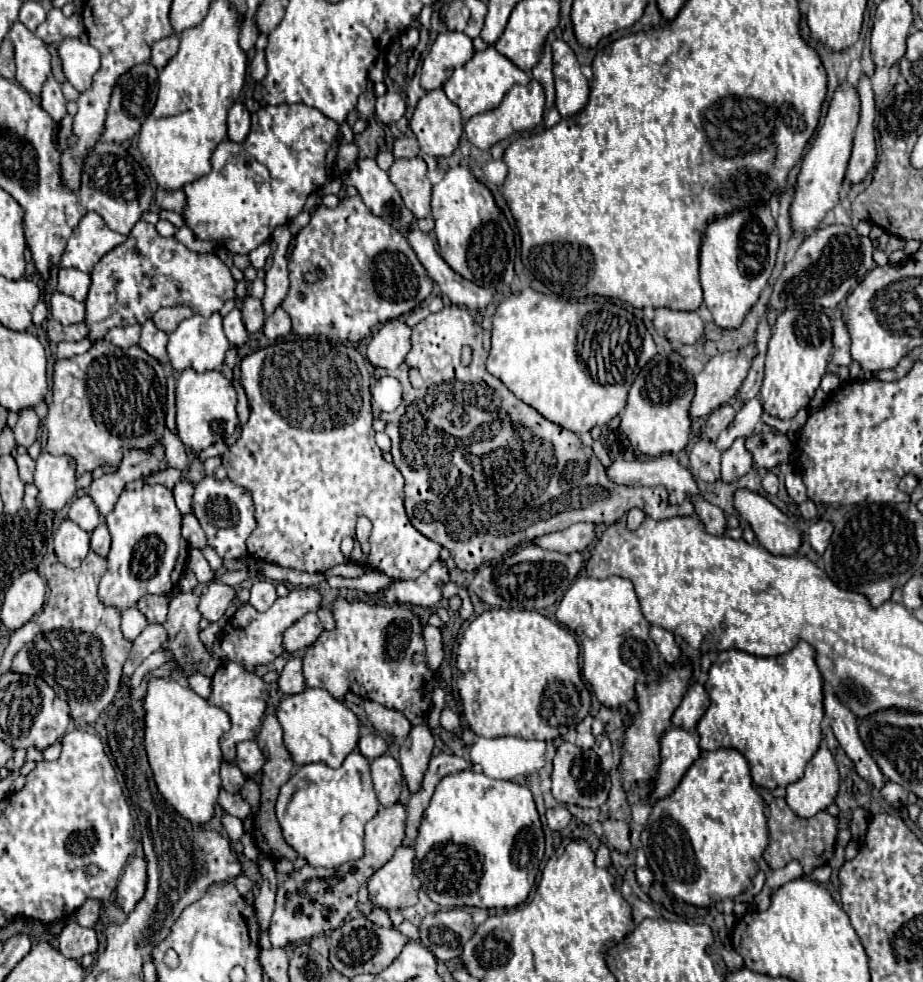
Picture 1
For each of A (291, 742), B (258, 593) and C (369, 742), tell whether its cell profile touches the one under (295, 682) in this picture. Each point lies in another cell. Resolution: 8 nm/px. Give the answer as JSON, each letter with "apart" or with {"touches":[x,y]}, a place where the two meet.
{"A":{"touches":[295,693]},"B":"apart","C":"apart"}

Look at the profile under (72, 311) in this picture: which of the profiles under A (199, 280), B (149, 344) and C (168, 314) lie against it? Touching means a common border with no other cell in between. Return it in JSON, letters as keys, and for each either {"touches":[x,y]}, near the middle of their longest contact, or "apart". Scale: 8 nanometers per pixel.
{"A":{"touches":[84,311]},"B":"apart","C":"apart"}

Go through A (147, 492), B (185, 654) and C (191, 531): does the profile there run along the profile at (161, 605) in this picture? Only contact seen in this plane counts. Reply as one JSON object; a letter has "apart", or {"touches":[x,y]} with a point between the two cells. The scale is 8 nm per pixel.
{"A":{"touches":[149,595]},"B":{"touches":[167,610]},"C":"apart"}

